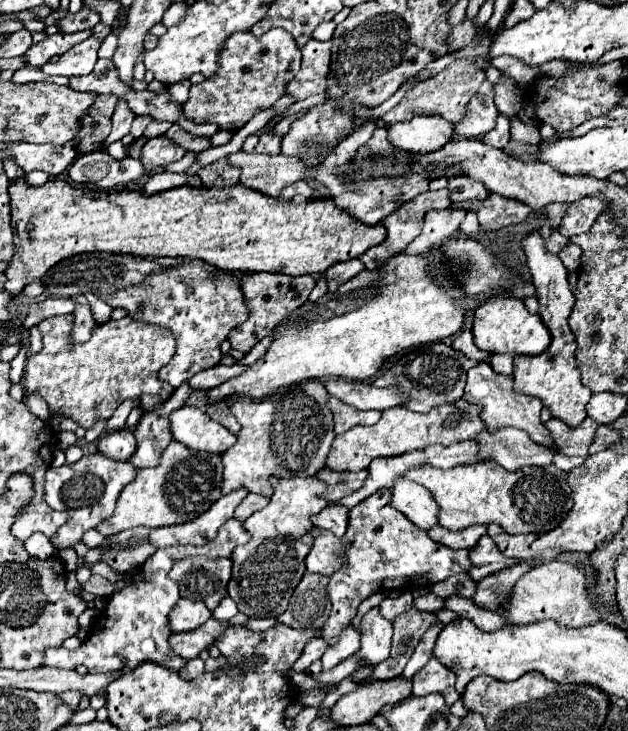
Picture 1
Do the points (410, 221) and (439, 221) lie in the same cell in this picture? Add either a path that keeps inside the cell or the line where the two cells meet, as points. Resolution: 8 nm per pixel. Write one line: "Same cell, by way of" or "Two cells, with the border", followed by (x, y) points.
Two cells, with the border (401, 253), (417, 235), (420, 235), (421, 223), (424, 216), (430, 210), (440, 211), (450, 208)

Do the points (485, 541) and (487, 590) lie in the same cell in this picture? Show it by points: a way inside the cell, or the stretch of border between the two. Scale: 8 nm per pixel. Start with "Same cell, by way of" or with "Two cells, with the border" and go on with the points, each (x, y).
Two cells, with the border (477, 583), (482, 578), (485, 578), (490, 574), (499, 572), (504, 568), (511, 568), (512, 566), (519, 564), (519, 561)

